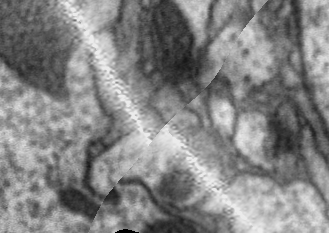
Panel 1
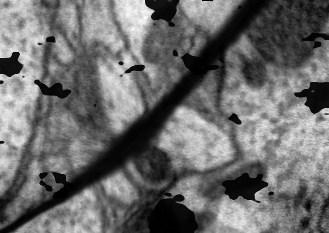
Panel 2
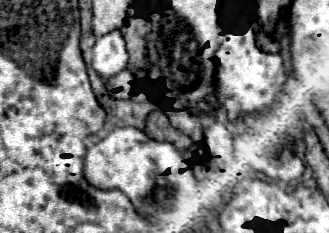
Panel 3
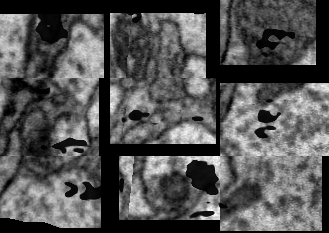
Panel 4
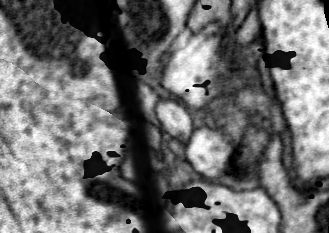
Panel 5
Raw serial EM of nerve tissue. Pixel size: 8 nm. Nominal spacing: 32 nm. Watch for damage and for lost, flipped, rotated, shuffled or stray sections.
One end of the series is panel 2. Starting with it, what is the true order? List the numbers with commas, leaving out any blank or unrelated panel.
2, 5, 4, 1, 3

